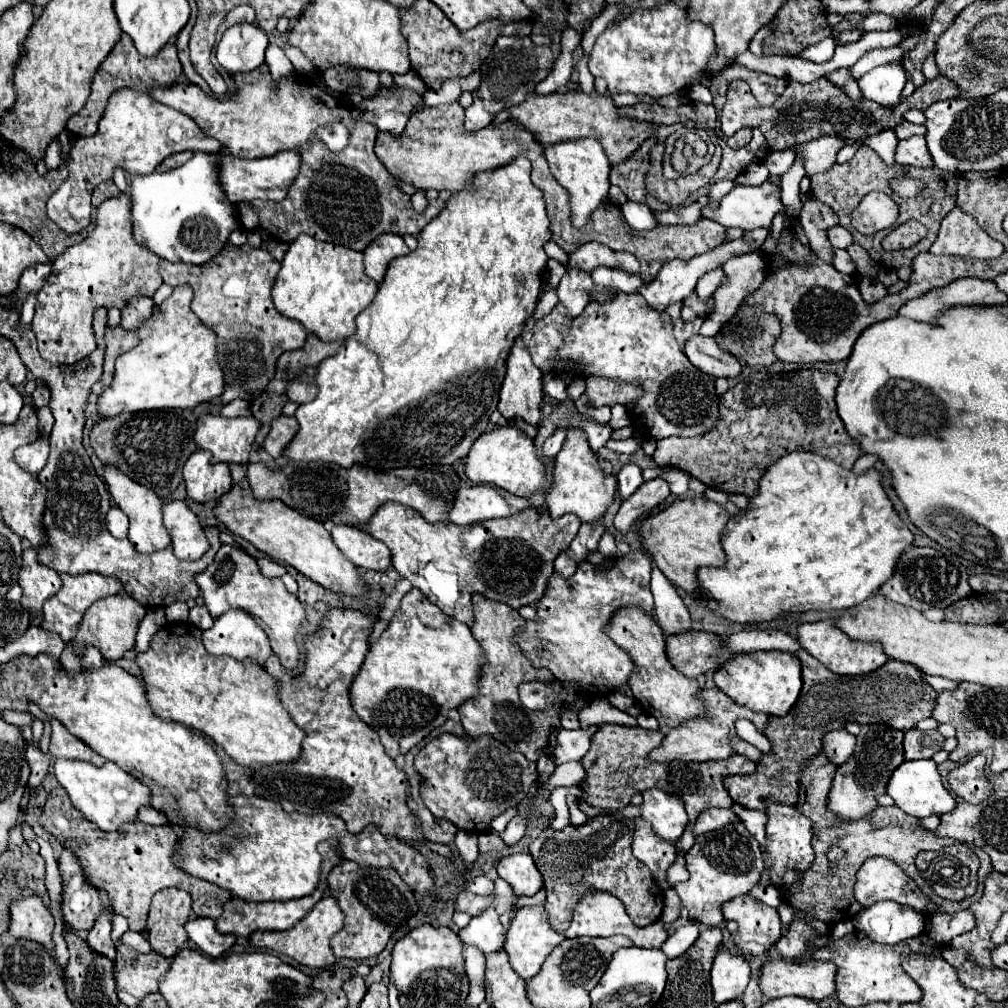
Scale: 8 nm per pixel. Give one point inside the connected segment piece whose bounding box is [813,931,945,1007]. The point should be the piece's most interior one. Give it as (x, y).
(867, 972)

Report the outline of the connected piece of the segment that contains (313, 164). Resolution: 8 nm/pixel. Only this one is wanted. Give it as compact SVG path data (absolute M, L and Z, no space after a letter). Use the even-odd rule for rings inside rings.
M267 63L251 73L233 75L233 79L237 81L239 91L229 101L217 101L193 83L153 89L151 97L193 117L205 135L217 139L235 157L269 157L281 149L297 149L301 153L299 175L283 201L251 201L259 215L259 225L275 239L293 241L303 231L319 241L363 251L383 231L419 235L427 221L443 211L445 203L441 199L429 201L423 213L413 209L409 195L389 181L387 169L373 151L379 129L375 125L355 121L351 111L319 85L303 81L301 77L283 77L273 81ZM335 121L347 123L349 131L349 145L337 153L329 151L319 143L319 139L315 139L319 127L327 127Z

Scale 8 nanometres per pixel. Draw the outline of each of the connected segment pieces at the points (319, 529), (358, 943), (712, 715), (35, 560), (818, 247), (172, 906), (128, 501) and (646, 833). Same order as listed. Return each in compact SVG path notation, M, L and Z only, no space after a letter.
M245 479L233 485L233 489L219 499L215 507L215 515L221 523L225 523L225 527L231 533L247 539L249 543L253 543L259 551L267 553L269 557L295 567L299 573L307 575L311 581L319 583L327 591L351 595L351 597L365 597L369 593L369 587L361 579L357 565L353 565L341 555L341 551L331 539L331 533L323 527L323 523L313 521L289 509L285 503L277 499L257 501Z
M343 861L331 869L327 883L331 895L337 899L341 911L345 913L343 929L331 939L331 949L337 959L369 959L379 955L391 935L419 911L415 893L397 875L395 869L361 867L353 861Z
M703 689L699 693L699 697L705 699L707 713L703 717L693 719L693 721L685 721L677 729L667 729L667 737L665 737L663 745L657 747L655 751L651 751L651 759L655 759L655 761L671 761L671 759L681 759L681 761L729 759L731 755L735 755L735 749L731 747L731 741L739 737L737 731L735 731L735 721L737 719L749 719L761 733L767 727L769 715L765 715L765 713L753 713L753 711L749 711L749 709L733 703L731 697L727 697L719 689Z
M27 547L23 553L23 567L19 573L19 585L23 589L21 605L31 617L31 625L39 627L43 621L43 603L47 597L61 589L61 577L55 569L43 567L35 547Z
M805 199L803 215L799 215L799 221L805 229L805 235L809 237L809 245L811 249L825 261L831 261L831 245L827 239L827 227L831 225L839 225L839 217L823 203L815 201L815 199Z
M163 889L153 897L151 913L143 937L151 943L153 951L163 957L173 957L183 943L187 933L183 929L191 913L191 897L181 889Z
M105 465L105 473L103 473L107 485L109 485L109 493L113 497L113 501L123 509L123 513L129 517L129 541L133 543L133 547L139 553L153 553L159 549L165 549L171 539L169 533L161 521L161 499L147 487L135 483L131 477L127 477L123 471L119 471L115 465Z
M641 817L635 819L635 837L633 837L633 855L645 863L649 869L651 869L651 875L653 879L657 881L657 885L667 891L671 889L671 885L667 883L667 869L673 865L675 861L675 845L659 839L651 825L647 821L643 821Z

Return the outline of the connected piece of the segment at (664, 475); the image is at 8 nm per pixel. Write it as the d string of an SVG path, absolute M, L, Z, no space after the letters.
M671 469L671 471L661 471L661 479L669 483L669 489L673 495L683 495L689 489L689 477L681 469Z

